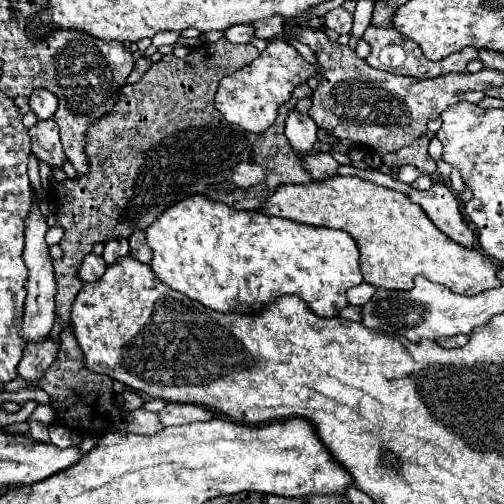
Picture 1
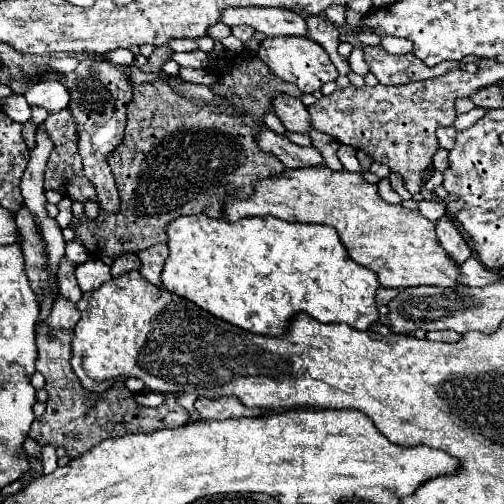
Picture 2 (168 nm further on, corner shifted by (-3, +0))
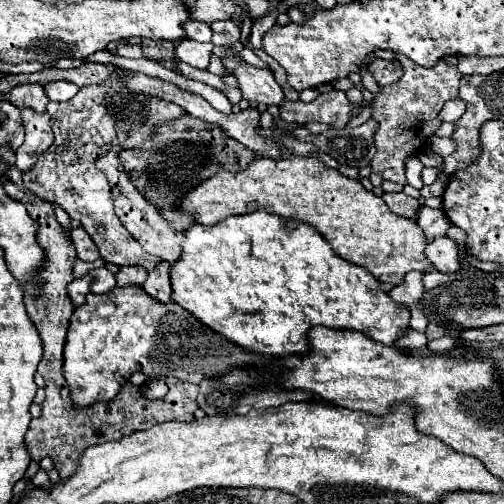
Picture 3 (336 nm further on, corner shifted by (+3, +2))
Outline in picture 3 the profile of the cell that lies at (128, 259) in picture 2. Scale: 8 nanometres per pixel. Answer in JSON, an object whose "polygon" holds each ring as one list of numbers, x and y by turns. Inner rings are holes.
{"polygon":[[120,267,120,271,116,273,118,287,126,287,126,285,142,287,146,277,148,277,148,271,144,267]]}

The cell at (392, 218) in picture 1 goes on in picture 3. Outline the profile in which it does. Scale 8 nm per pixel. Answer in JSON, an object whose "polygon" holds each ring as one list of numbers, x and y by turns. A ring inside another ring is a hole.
{"polygon":[[258,157,240,173,220,169,210,179,188,191,178,209,194,217,194,223,214,225,228,215,246,215,266,211,288,221,300,221,314,227,334,249,334,253,354,265,364,267,380,283,400,285,408,271,426,273,432,263,424,255,426,237,416,221,392,213,382,197,366,191,358,181,326,169,318,159]]}

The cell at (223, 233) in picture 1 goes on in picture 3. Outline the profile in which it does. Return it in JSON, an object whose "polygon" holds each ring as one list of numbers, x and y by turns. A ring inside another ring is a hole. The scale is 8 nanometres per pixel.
{"polygon":[[256,211,226,217,212,227,198,223,192,225,186,231,182,259,170,267,172,277,176,277,176,281,172,281,172,299,190,311,202,325,256,355,306,355,310,351,308,331,316,325,362,331,372,341,396,347,396,341,408,329,410,311,396,305,390,295,378,287,380,283,366,273,366,269,336,257,328,241,324,241,320,233,314,233,312,227,296,223,290,231,286,223,288,221,282,221,282,217]]}

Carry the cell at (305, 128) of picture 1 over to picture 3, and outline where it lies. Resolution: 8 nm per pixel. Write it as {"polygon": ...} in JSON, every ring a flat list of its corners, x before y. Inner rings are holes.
{"polygon":[[238,41,230,47,228,55,222,59,224,67,234,73,238,79,238,87,246,101,262,101,266,105,280,105,284,101,282,87,274,81,274,75,270,69,258,69,240,59,240,51,244,45]]}

